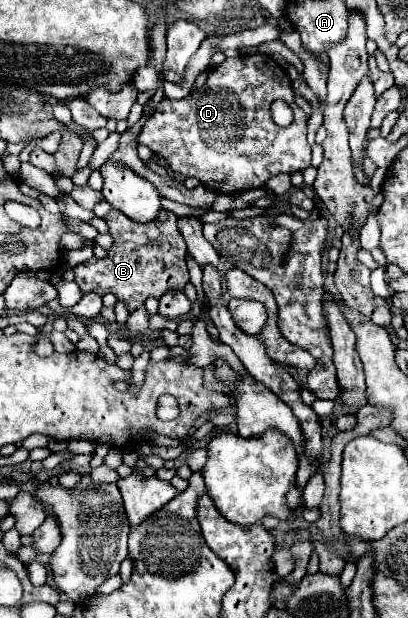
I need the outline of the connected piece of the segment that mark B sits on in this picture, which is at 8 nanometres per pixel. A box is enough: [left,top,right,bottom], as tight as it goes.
[73,209,189,313]

